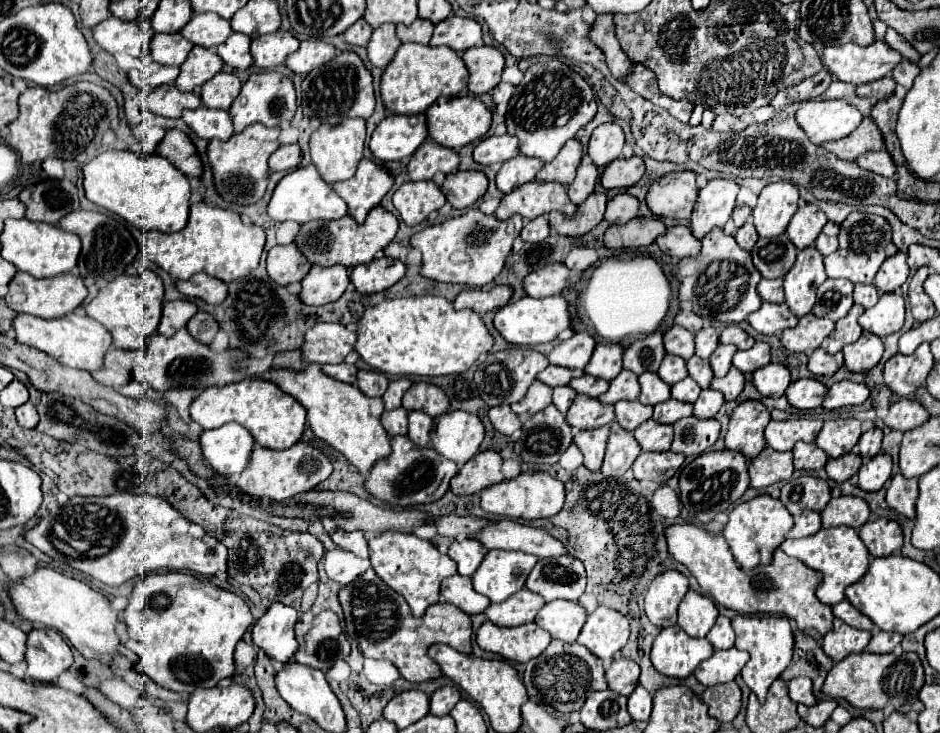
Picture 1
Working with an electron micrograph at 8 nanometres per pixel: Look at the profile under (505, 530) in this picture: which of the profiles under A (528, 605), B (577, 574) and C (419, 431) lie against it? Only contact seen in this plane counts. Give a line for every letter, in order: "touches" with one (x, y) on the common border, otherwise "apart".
A: apart
B: touches (553, 556)
C: apart

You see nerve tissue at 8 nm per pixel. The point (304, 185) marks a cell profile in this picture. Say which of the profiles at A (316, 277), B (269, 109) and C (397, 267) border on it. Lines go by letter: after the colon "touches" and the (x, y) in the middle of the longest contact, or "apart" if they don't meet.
A: apart
B: apart
C: apart

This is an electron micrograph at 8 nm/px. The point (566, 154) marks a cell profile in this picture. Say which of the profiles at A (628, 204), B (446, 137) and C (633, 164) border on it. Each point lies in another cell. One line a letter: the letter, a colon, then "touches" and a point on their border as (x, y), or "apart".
A: apart
B: apart
C: apart

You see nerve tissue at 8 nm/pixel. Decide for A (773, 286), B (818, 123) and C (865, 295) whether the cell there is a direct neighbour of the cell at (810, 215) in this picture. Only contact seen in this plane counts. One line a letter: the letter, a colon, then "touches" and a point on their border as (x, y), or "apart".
A: apart
B: apart
C: apart

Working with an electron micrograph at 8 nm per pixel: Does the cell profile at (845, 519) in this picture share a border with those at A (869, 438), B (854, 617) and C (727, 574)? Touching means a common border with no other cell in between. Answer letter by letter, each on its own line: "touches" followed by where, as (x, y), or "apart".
A: apart
B: apart
C: apart

